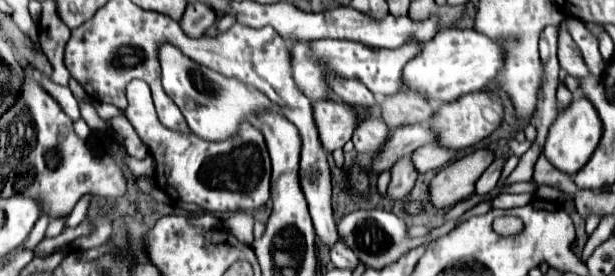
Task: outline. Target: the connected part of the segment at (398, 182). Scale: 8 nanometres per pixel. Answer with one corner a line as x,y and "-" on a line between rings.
405,156
403,160
395,162
393,168
391,168
391,184
387,188
387,194
391,198
403,200
411,192
415,178
417,178
417,170
411,162
411,156

